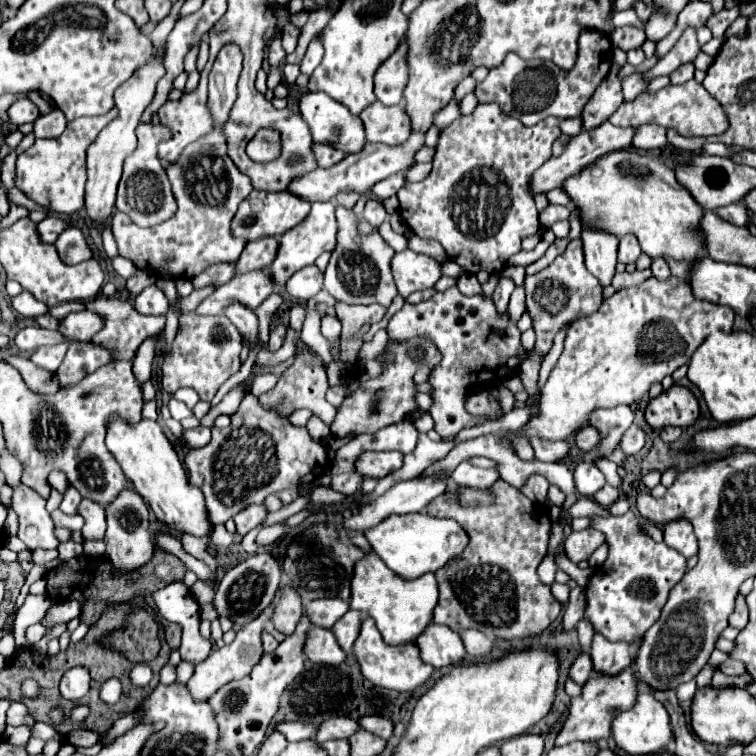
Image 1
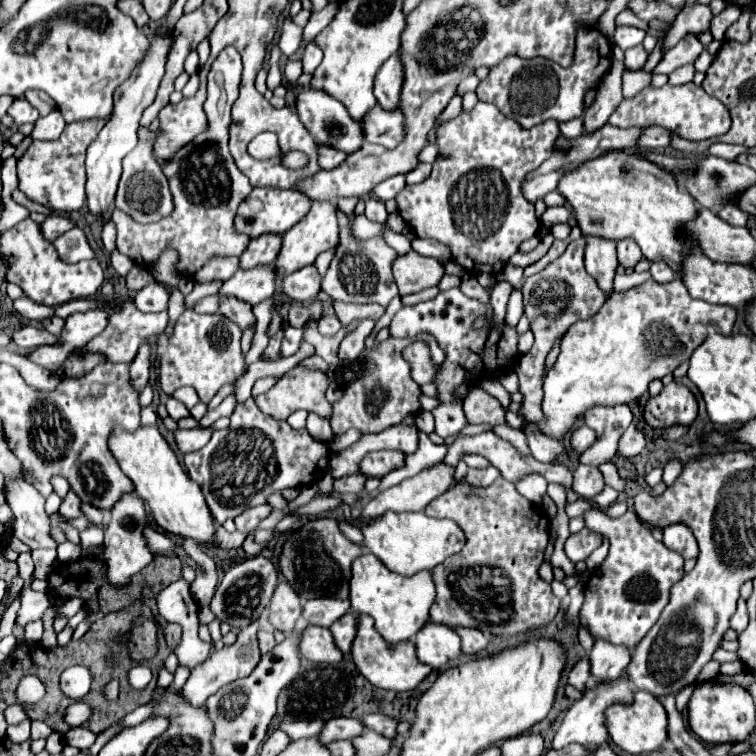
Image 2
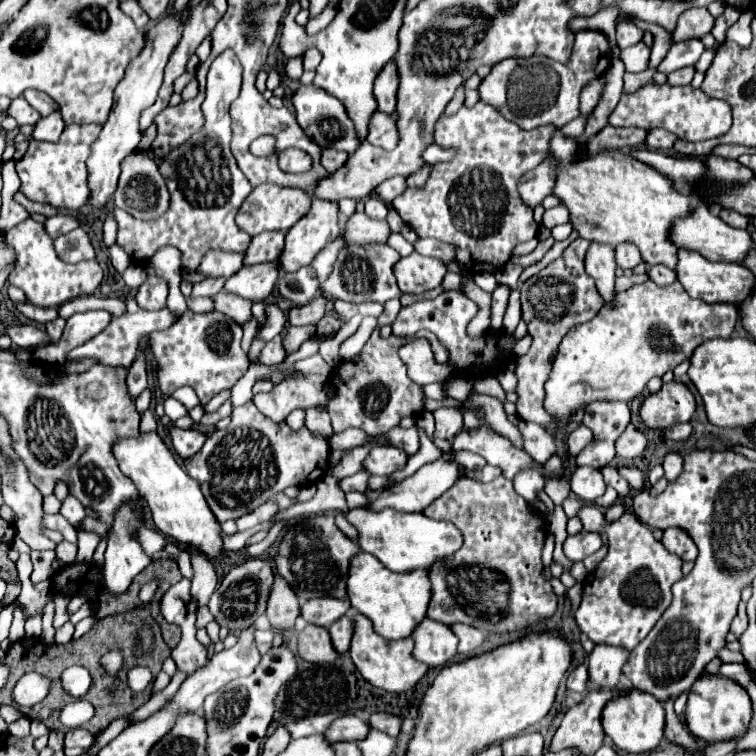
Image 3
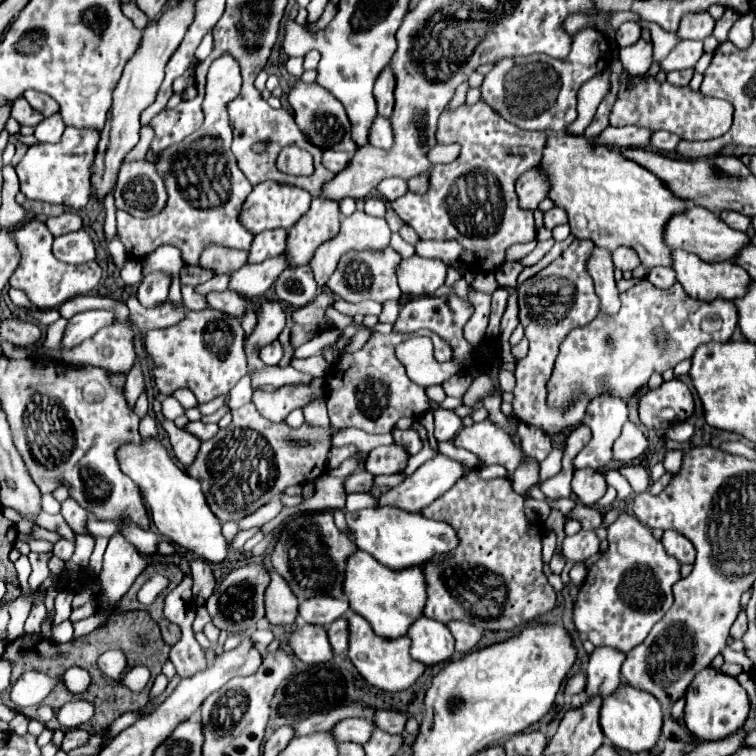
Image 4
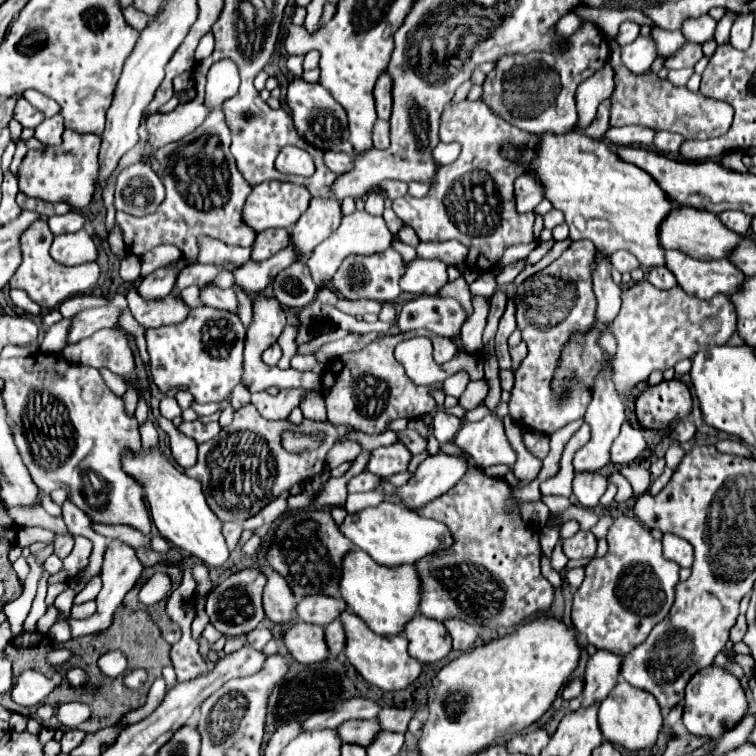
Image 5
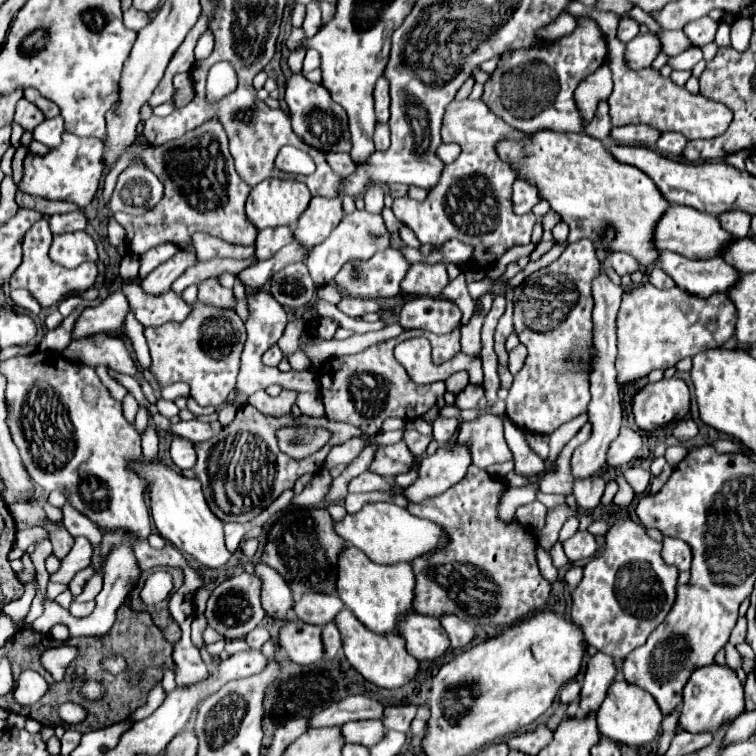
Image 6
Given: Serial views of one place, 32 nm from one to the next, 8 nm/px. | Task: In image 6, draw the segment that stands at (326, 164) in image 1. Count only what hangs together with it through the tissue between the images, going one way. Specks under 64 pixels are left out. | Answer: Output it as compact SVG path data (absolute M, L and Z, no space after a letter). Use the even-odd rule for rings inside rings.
M328 152L326 154L328 166L338 174L338 176L350 176L356 170L356 164L352 162L350 154L340 154L340 152Z

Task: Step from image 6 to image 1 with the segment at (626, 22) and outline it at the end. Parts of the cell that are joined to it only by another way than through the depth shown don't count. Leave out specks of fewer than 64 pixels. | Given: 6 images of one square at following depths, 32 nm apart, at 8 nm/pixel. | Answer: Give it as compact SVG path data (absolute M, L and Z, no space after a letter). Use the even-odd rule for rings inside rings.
M622 26L622 28L616 28L612 34L610 34L610 40L616 48L620 50L632 50L632 48L640 48L646 40L646 34L642 28L636 28L636 26Z

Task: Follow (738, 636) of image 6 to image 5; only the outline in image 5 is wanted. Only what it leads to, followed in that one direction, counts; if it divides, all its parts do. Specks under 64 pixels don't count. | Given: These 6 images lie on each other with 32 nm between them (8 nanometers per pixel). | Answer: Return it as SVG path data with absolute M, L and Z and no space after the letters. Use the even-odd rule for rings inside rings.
M740 614L740 616L738 616L738 620L736 620L736 624L732 626L730 640L732 640L732 642L740 642L740 640L744 638L744 632L746 632L746 616L744 616L744 614Z

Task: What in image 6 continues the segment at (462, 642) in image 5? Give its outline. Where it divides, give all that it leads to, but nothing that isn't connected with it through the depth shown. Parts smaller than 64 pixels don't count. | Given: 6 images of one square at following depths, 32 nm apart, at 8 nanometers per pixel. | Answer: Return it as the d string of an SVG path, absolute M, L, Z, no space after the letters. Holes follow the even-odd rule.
M442 616L440 618L446 634L450 636L450 642L452 642L452 648L468 648L472 644L472 640L476 638L476 628L470 628L468 622L460 620L458 616Z

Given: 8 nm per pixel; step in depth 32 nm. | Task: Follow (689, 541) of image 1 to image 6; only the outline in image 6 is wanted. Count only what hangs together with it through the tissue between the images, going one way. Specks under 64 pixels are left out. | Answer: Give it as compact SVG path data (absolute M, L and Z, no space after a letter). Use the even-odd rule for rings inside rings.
M664 538L662 540L664 548L662 548L662 558L668 562L668 564L674 564L678 566L678 570L690 570L690 564L692 564L692 550L690 546L684 542L684 540L678 540L678 538Z

